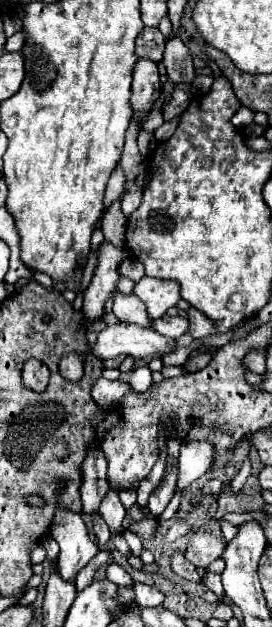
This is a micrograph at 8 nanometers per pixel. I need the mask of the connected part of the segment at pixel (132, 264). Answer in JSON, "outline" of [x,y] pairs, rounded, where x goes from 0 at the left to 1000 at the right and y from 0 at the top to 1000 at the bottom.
{"outline":[[[493,411],[456,415],[438,426],[438,434],[445,439],[489,447],[496,451],[533,440],[526,421]]]}

